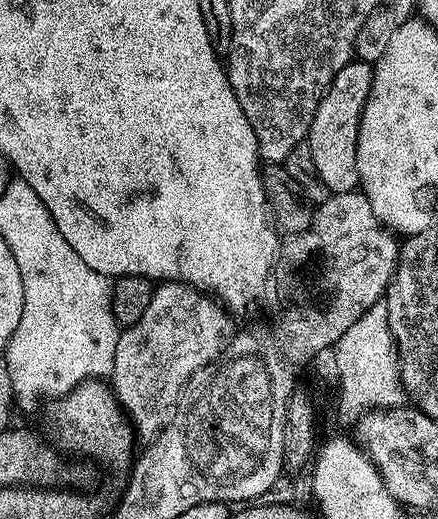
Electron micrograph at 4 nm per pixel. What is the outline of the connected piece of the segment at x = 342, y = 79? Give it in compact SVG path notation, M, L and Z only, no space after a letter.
M353 58L349 64L342 66L338 74L334 74L334 82L326 90L322 102L318 102L318 110L314 110L314 122L310 122L310 130L306 137L311 157L314 158L315 169L325 182L330 192L351 192L359 185L358 178L358 130L362 110L366 106L366 98L372 85L373 65L364 60Z

